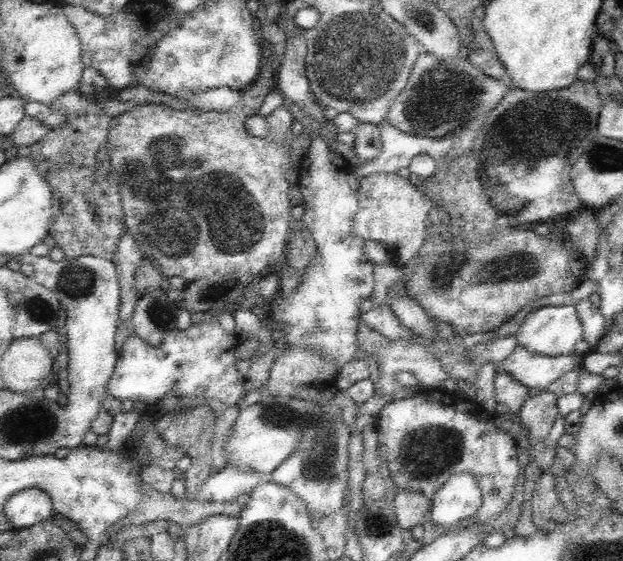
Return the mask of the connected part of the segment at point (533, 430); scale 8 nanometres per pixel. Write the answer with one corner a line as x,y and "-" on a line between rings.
547,390
529,397
518,413
521,425
528,434
528,447
543,442
548,436
560,413
557,408
558,398

